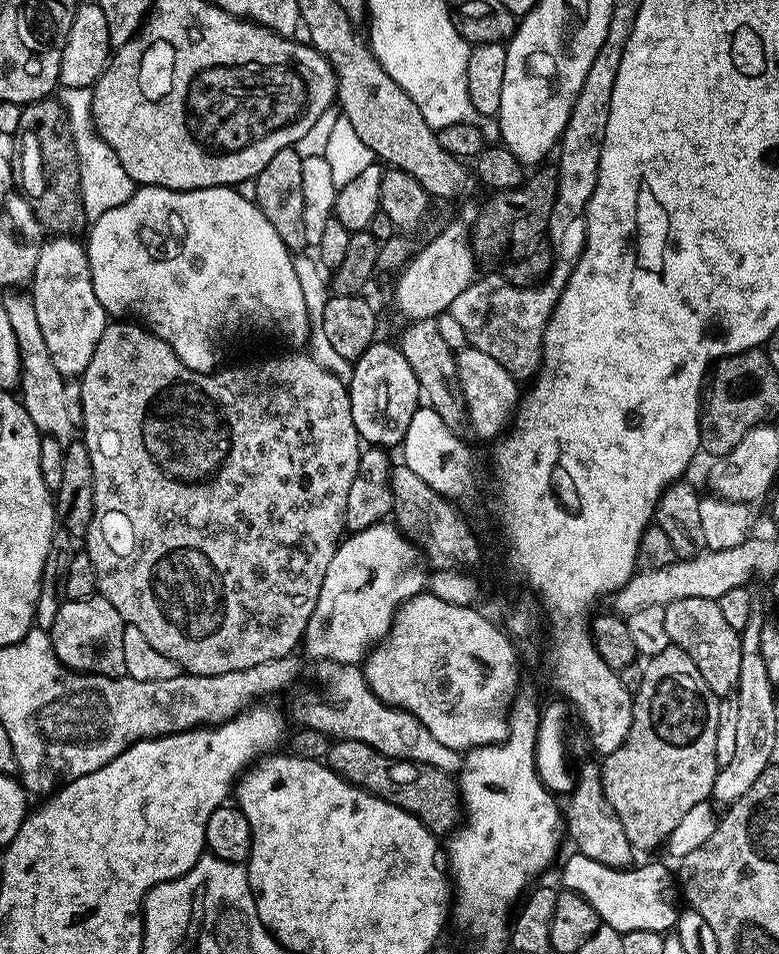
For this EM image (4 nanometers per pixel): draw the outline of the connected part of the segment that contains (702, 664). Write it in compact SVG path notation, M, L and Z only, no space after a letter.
M682 598L678 602L666 605L666 632L670 634L672 644L686 650L694 658L694 666L706 678L712 695L728 698L735 693L738 686L739 671L742 670L742 650L740 649L740 632L731 628L717 601L706 598Z

